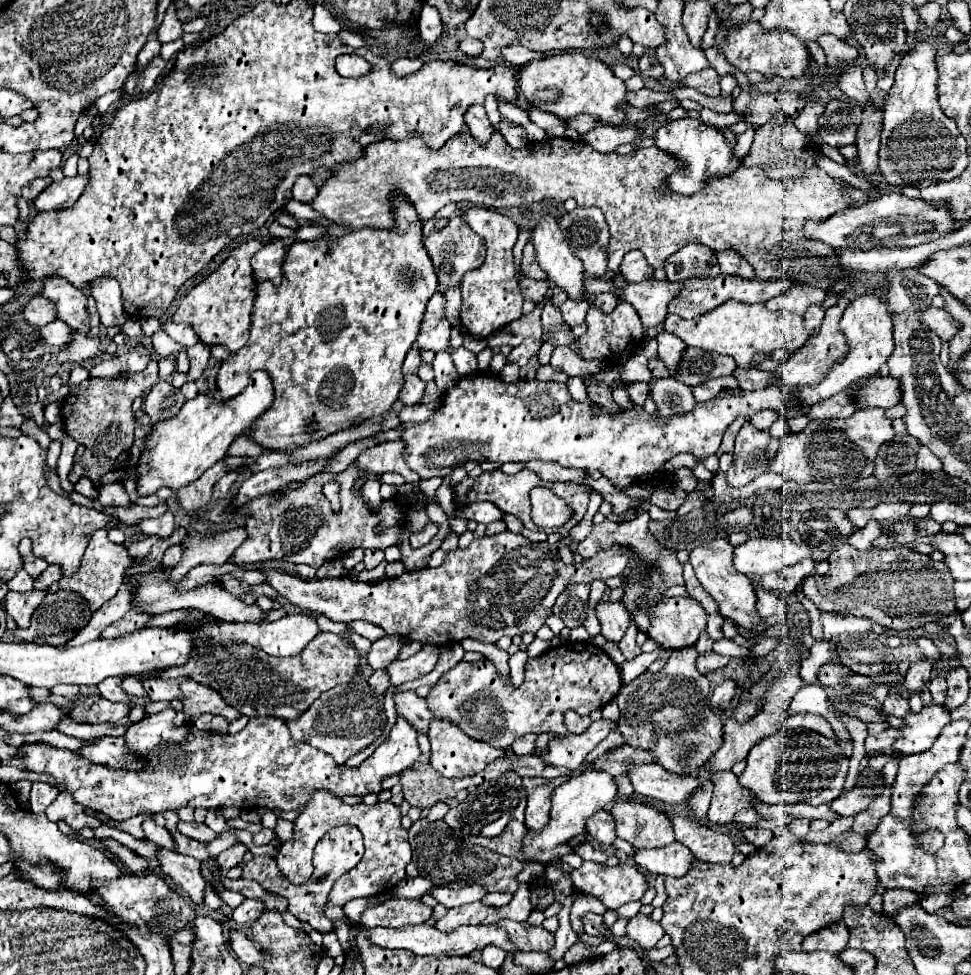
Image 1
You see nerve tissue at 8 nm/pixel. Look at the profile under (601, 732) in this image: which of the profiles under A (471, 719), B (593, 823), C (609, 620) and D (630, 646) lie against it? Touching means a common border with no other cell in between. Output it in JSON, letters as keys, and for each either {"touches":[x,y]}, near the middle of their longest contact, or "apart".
{"A":{"touches":[559,735]},"B":"apart","C":"apart","D":"apart"}

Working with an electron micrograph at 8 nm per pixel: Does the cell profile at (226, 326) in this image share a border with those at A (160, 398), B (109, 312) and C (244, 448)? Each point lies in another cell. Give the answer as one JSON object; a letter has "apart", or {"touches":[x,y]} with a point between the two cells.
{"A":"apart","B":"apart","C":"apart"}

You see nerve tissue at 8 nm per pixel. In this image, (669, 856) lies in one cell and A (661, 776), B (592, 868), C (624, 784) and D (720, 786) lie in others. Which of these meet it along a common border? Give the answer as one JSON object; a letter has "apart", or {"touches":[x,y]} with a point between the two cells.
{"A":"apart","B":{"touches":[642,869]},"C":"apart","D":"apart"}

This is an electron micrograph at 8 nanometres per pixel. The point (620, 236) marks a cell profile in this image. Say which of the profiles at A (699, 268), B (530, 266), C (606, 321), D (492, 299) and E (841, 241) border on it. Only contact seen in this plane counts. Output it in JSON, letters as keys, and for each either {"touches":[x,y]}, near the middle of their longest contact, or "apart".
{"A":{"touches":[685,246]},"B":"apart","C":"apart","D":{"touches":[485,207]},"E":{"touches":[829,215]}}

